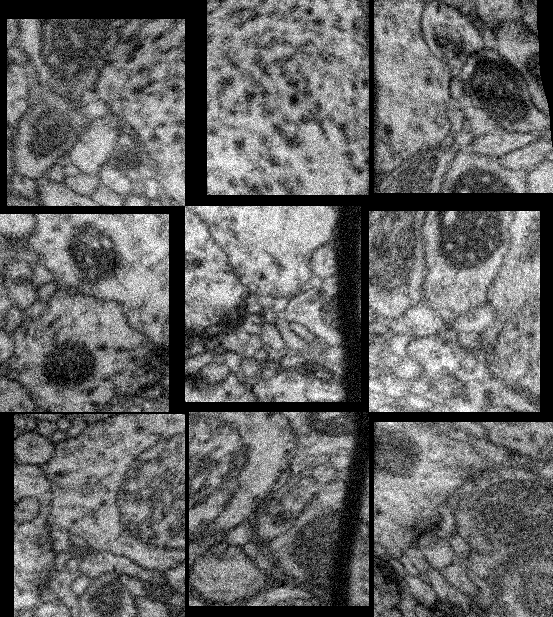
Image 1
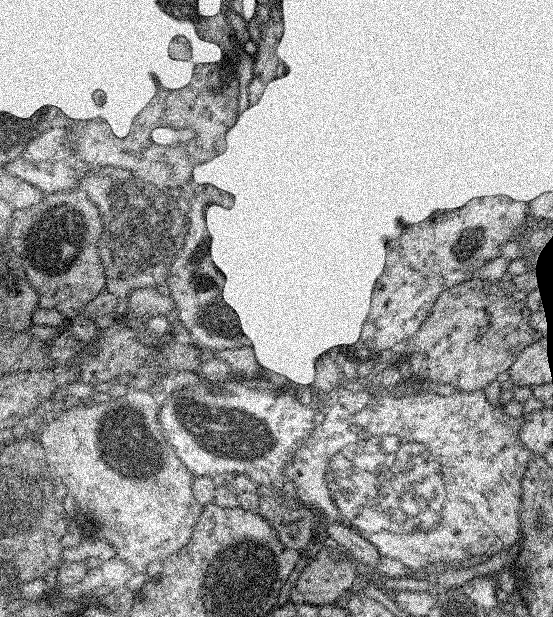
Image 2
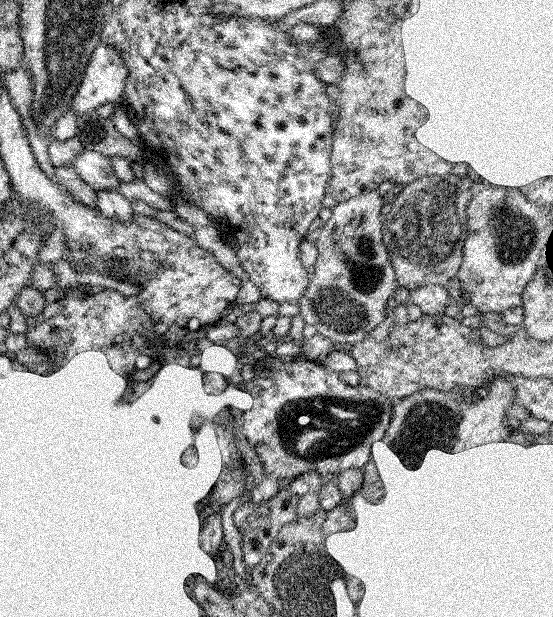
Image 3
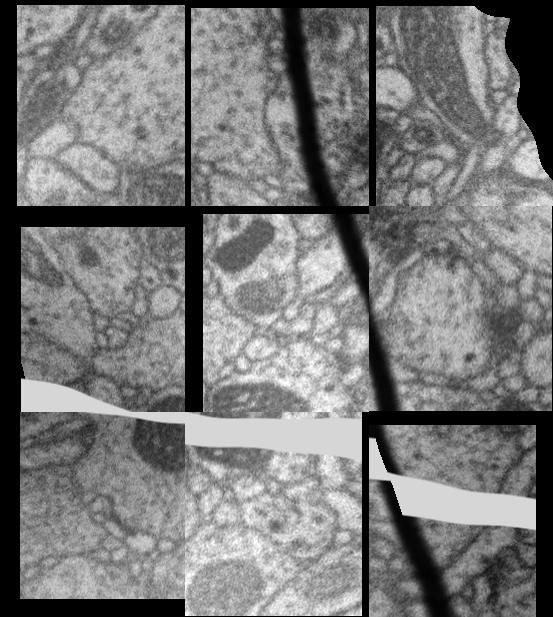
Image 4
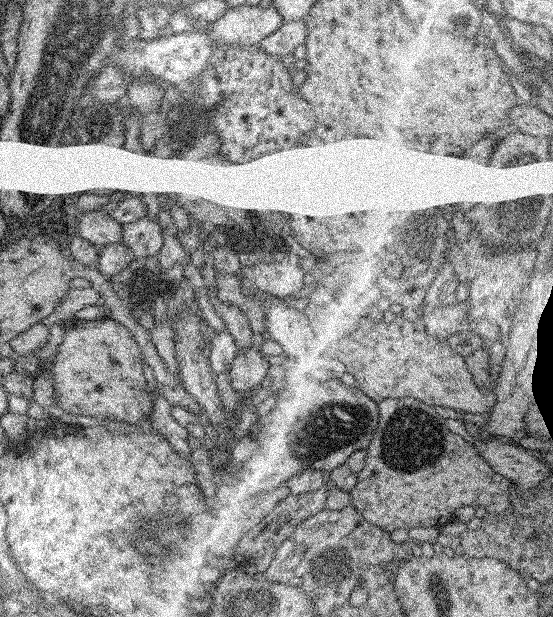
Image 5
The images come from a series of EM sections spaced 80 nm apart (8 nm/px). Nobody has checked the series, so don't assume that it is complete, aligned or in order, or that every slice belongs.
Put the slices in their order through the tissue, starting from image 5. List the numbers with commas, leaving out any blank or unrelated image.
5, 4, 3, 2, 1

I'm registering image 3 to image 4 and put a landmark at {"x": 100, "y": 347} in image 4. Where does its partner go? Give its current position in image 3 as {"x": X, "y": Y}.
{"x": 518, "y": 346}

